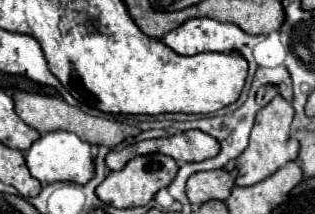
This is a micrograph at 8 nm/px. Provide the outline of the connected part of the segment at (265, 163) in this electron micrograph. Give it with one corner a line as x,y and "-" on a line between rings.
277,95
267,107
263,107
257,113
249,147
239,157
231,159
225,165
225,169
229,173
235,173
235,177
237,177
235,185
239,185
239,187
255,185
255,183
271,177
275,171
279,171
289,161
295,161
299,157
299,141
291,137
291,121
293,121
293,107
281,95

